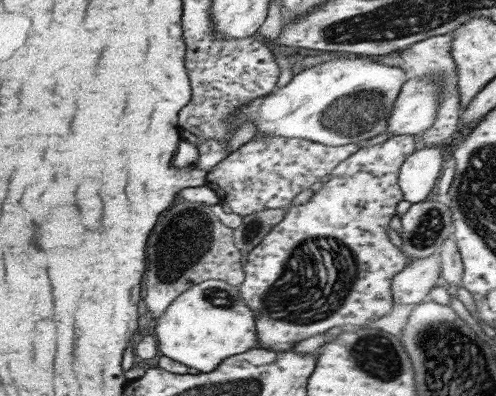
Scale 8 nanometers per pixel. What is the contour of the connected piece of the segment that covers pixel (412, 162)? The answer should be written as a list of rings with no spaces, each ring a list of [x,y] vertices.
[[[436,145],[418,146],[399,166],[397,184],[403,199],[410,204],[424,202],[442,166],[441,150]]]

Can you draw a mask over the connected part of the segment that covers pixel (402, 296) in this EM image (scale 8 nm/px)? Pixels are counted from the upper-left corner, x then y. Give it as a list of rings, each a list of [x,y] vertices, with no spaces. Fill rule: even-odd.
[[[429,255],[409,262],[391,280],[391,298],[394,304],[414,306],[421,303],[440,278],[440,260]]]

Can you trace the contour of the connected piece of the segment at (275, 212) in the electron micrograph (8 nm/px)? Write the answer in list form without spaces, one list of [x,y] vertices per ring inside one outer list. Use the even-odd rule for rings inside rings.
[[[283,208],[265,210],[244,218],[242,226],[235,230],[236,245],[241,249],[244,257],[285,219],[288,210]]]

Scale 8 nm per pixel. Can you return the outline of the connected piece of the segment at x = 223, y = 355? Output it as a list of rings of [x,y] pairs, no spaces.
[[[206,280],[189,288],[156,320],[155,333],[163,355],[190,366],[196,372],[213,372],[229,357],[259,346],[253,311],[241,289],[224,280]]]

